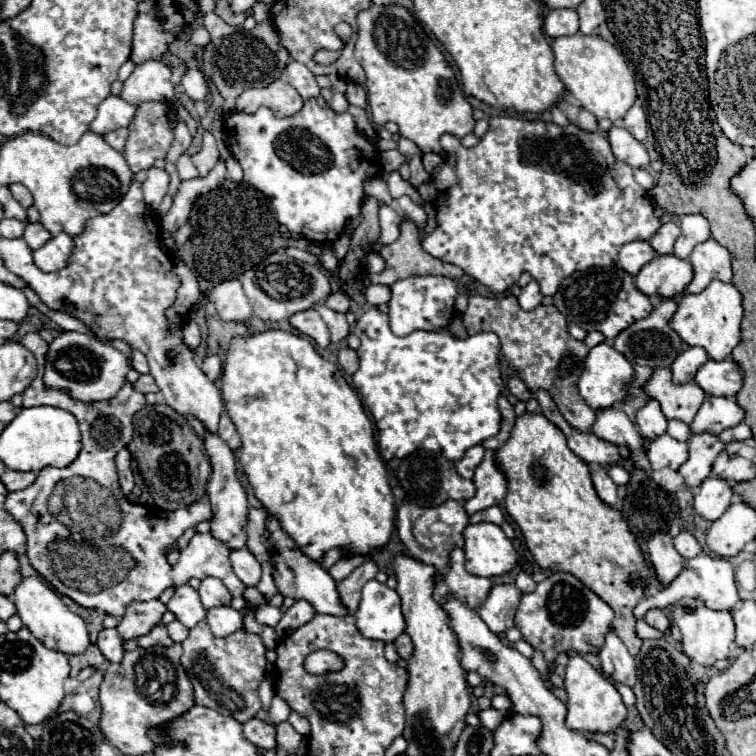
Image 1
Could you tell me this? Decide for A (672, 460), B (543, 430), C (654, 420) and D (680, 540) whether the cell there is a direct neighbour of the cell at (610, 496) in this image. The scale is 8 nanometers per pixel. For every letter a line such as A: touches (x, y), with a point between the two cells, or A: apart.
A: apart
B: touches (598, 494)
C: apart
D: apart

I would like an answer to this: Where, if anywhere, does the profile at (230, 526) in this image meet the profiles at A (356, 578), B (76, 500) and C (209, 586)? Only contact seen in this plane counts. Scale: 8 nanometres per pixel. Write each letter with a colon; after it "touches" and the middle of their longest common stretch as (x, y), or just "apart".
A: apart
B: touches (219, 540)
C: apart

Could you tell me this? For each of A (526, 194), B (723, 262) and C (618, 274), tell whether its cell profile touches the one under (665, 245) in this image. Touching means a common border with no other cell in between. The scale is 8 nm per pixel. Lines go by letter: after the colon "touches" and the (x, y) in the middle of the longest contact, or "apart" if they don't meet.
A: touches (656, 231)
B: apart
C: apart

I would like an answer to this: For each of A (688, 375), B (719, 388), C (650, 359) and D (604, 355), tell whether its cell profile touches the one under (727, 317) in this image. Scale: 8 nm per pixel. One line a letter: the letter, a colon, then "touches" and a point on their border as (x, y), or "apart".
A: touches (702, 348)
B: touches (719, 360)
C: touches (673, 328)
D: apart

